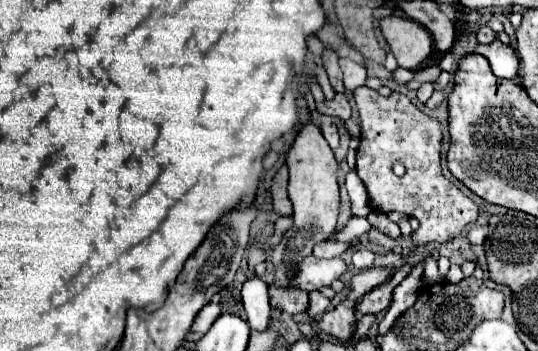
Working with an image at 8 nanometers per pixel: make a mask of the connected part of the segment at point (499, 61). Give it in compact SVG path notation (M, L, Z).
M496 39L490 45L478 45L476 53L484 55L490 61L490 67L492 67L496 77L510 79L510 81L518 79L518 57L516 57L516 53L508 45L500 43Z

